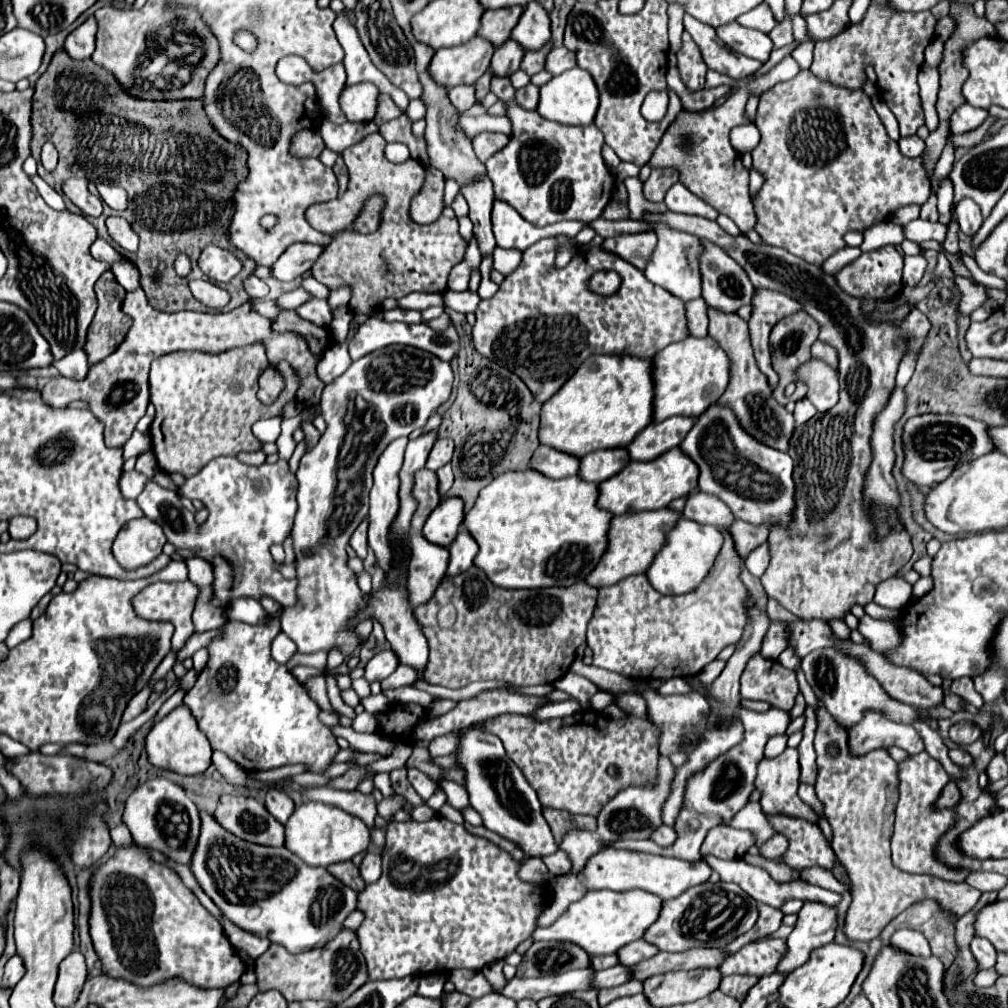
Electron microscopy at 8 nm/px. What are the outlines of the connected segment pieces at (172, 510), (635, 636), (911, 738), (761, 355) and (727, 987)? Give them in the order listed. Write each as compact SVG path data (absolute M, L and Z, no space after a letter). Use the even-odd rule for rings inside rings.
M217 457L201 473L187 479L183 485L183 495L199 497L209 507L209 517L205 525L189 525L195 519L179 501L179 495L171 489L149 481L137 505L149 519L163 526L167 541L177 549L189 549L195 557L211 563L213 567L213 595L223 603L231 605L235 599L255 599L271 597L281 605L295 603L295 579L287 581L273 563L269 553L271 545L283 543L295 523L297 515L297 489L299 481L289 469L289 461L279 459L275 465L259 467L241 463L236 457ZM162 513L165 513L165 518ZM171 525L189 525L172 527Z
M717 527L723 533L723 547L707 573L705 581L693 589L691 593L685 595L661 595L657 593L645 575L633 575L627 577L611 587L601 587L599 589L599 601L593 613L593 619L589 621L587 629L587 645L595 651L593 655L593 665L621 673L631 679L641 679L641 681L653 681L653 679L671 679L671 677L693 677L699 675L701 669L715 661L717 655L731 643L737 643L743 637L745 627L751 621L749 615L749 589L741 581L741 569L743 569L743 559L735 549L733 537L727 527Z
M869 713L861 725L849 729L849 751L853 757L863 757L887 745L897 745L907 753L923 751L923 741L913 727L895 725L885 721L885 717L877 717L877 713Z
M757 289L753 295L753 315L749 319L749 333L751 343L755 349L757 367L761 373L765 373L769 387L777 387L777 373L773 373L771 367L771 349L769 349L769 333L777 321L781 321L787 315L793 315L801 311L801 303L797 303L793 297L785 297L777 291L765 291Z
M733 975L733 977L723 977L719 989L725 995L735 997L737 1001L741 1001L741 997L745 997L745 993L757 983L757 977L749 977L749 975Z

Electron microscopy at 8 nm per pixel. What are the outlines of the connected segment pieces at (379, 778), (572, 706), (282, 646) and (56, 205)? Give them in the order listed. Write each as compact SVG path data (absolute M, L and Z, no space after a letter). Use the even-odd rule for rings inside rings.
M375 773L373 783L375 783L375 787L377 787L383 795L393 795L393 791L391 791L391 781L389 781L389 773Z
M571 699L548 704L545 707L535 711L535 713L530 714L529 716L537 719L538 721L545 721L545 719L571 716L577 713L579 710L581 710L579 703Z
M280 632L272 641L271 655L280 664L286 662L297 652L297 647L291 639L283 632Z
M33 175L33 177L29 177L33 183L35 183L35 187L37 187L37 191L39 191L39 195L53 207L53 209L65 209L65 203L63 203L63 197L53 189L53 187L49 187L39 175Z

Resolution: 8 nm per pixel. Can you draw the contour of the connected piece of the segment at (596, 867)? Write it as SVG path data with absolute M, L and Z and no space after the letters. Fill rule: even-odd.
M601 849L595 855L591 855L585 863L585 867L579 873L565 873L555 877L551 881L551 893L553 893L553 905L549 905L549 913L541 917L539 927L551 925L573 901L581 899L591 889L611 889L611 891L633 891L643 889L647 893L653 893L661 899L673 899L687 891L693 885L703 883L711 875L711 867L705 861L681 861L673 857L661 857L661 855L649 855L649 853L637 853L629 849Z

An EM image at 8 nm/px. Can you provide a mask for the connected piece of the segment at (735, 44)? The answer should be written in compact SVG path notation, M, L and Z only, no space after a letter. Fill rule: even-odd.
M737 23L717 27L717 37L731 51L747 55L747 57L753 57L753 59L759 59L761 63L765 63L769 59L769 53L773 49L773 41L769 39L767 33L741 27Z

